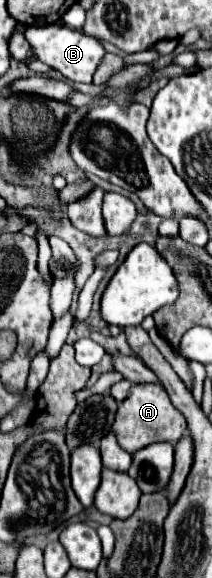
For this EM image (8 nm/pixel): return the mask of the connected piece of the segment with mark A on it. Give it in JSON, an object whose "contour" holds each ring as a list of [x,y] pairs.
{"contour":[[[140,383],[130,387],[130,395],[118,405],[116,421],[112,425],[116,439],[122,449],[128,453],[136,453],[138,449],[156,443],[156,441],[170,441],[176,443],[186,431],[184,415],[170,403],[168,393],[160,383]]]}

